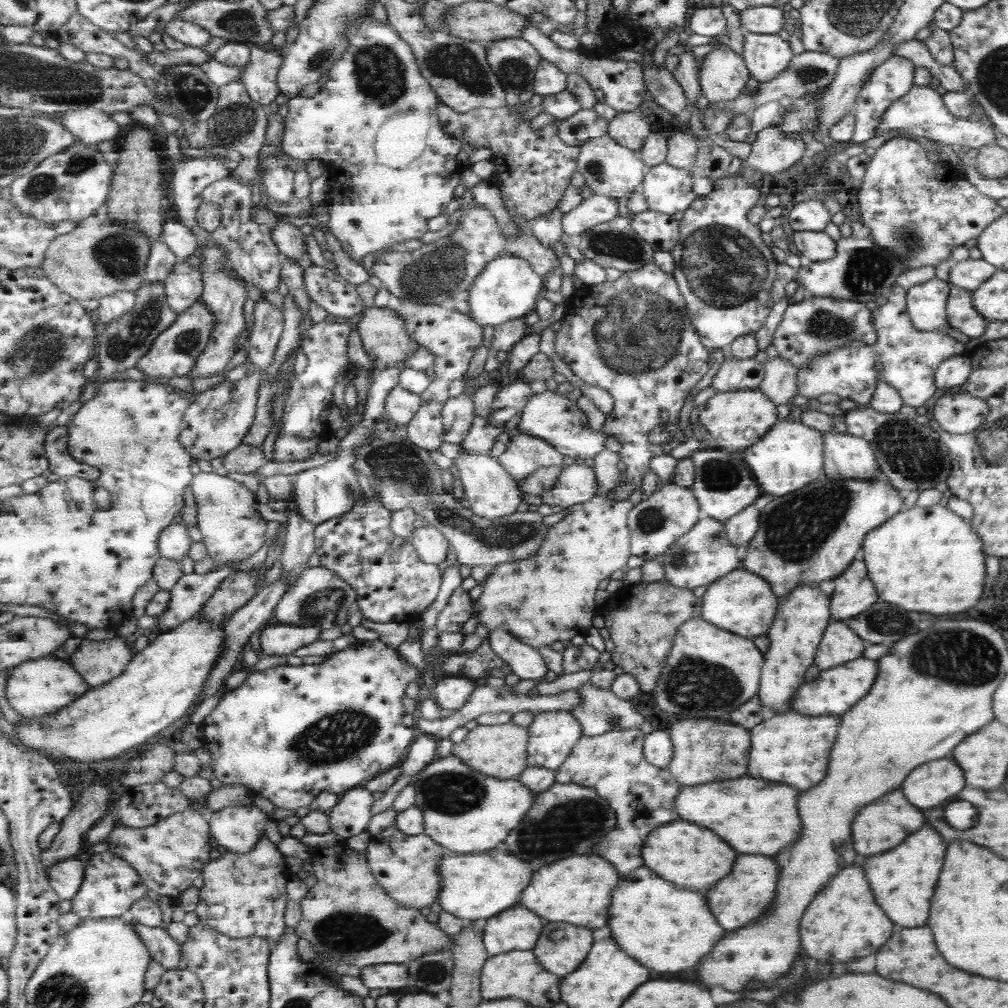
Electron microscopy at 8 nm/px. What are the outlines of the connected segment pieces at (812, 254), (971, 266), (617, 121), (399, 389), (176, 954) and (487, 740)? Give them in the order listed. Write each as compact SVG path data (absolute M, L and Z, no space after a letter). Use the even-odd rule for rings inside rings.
M794 231L793 248L804 261L824 261L835 254L836 241L823 231Z
M965 259L951 262L947 283L963 290L973 291L996 271L992 264L983 259Z
M639 111L617 113L609 122L608 134L636 152L640 151L651 133L651 126Z
M399 384L389 393L386 404L387 418L395 424L405 425L415 418L423 402L420 395L409 392Z
M134 922L138 935L150 949L152 960L160 962L168 969L179 966L182 960L182 944L170 935L166 926L152 927L151 925Z
M514 722L498 725L479 725L468 731L466 739L452 744L449 752L457 755L463 763L488 776L500 780L518 779L530 767L529 758L530 729Z

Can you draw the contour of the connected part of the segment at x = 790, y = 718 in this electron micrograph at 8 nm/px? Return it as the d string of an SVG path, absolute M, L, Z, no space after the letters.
M791 710L762 720L751 728L751 776L769 782L783 782L797 790L811 788L825 776L827 754L838 724L835 715L803 716Z

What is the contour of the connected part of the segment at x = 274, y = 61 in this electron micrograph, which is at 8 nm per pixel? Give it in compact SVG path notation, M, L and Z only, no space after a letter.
M254 44L251 60L244 66L240 82L246 86L250 97L266 108L281 93L278 75L283 61L280 52L269 51Z

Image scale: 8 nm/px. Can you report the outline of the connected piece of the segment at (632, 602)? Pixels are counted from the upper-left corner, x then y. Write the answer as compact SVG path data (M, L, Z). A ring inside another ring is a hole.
M666 578L657 582L641 580L635 585L625 585L619 589L597 610L605 622L610 638L615 644L612 660L622 668L625 673L632 674L639 682L643 692L653 692L661 679L666 658L674 646L674 640L683 623L701 616L702 597L695 597L692 588L679 588L671 584Z

